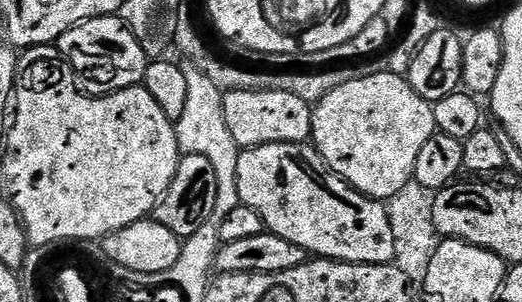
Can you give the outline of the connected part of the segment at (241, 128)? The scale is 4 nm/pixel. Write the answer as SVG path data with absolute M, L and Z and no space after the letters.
M231 90L226 92L223 99L223 119L227 119L227 131L231 131L231 139L235 139L240 150L254 149L267 143L305 143L313 136L313 105L286 91Z

